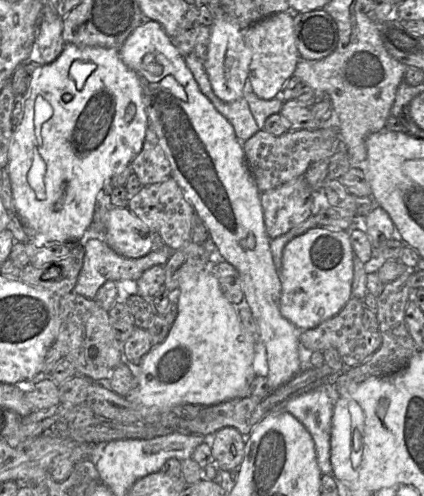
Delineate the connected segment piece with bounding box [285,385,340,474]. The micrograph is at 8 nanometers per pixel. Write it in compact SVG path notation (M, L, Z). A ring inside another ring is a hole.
M335 385L321 386L293 397L285 406L285 410L297 418L311 434L316 448L317 461L321 474L332 474L330 438L334 403L339 396L340 394L337 392Z

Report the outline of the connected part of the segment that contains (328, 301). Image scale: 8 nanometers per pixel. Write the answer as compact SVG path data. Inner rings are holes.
M316 226L289 241L279 271L282 316L299 331L315 328L336 316L352 296L353 260L349 231Z

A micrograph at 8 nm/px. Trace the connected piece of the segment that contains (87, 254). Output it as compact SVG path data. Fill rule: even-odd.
M88 235L82 243L84 247L84 260L77 283L73 289L75 294L94 299L99 288L106 281L120 282L123 280L137 281L144 271L155 265L165 265L172 251L167 247L156 247L147 255L140 258L127 258L117 254L101 236Z

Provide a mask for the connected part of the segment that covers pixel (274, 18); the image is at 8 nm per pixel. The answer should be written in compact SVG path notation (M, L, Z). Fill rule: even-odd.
M279 12L252 24L244 31L246 45L251 50L248 81L257 97L276 98L294 75L300 55L296 46L293 12Z

